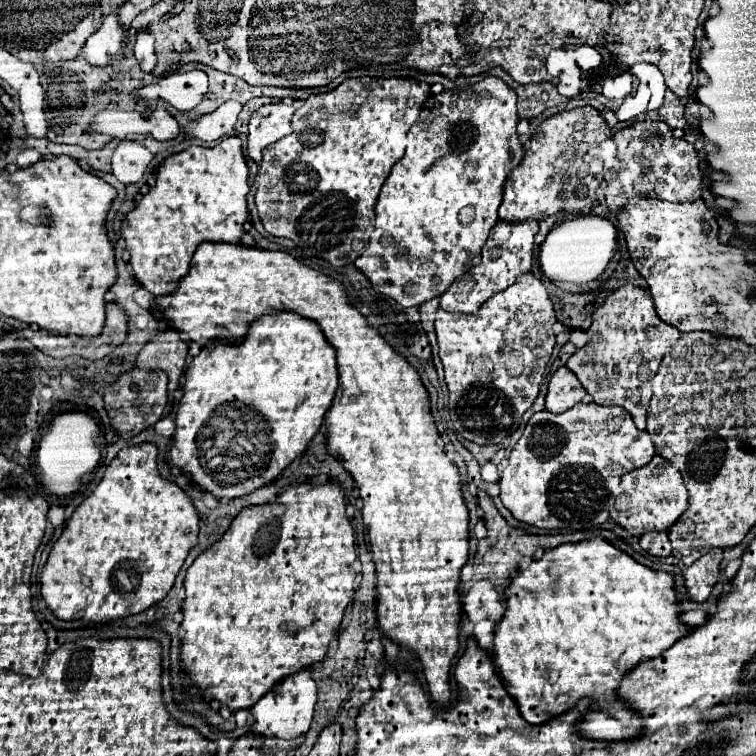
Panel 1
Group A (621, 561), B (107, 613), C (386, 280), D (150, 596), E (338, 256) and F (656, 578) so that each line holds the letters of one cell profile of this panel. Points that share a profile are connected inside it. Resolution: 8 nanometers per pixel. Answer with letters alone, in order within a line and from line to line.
A F
B D
C
E

